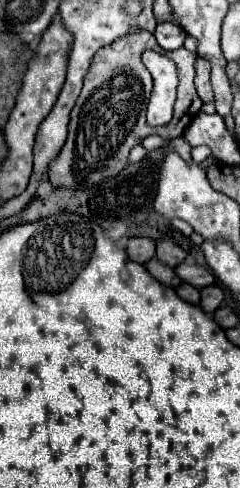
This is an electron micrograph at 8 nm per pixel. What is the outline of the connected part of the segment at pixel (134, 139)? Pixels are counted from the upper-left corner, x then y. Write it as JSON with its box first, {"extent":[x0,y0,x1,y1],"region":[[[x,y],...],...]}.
{"extent":[49,27,199,189],"region":[[[133,27],[127,35],[115,39],[115,43],[109,43],[107,47],[101,47],[95,53],[95,59],[91,61],[91,67],[87,71],[87,79],[83,81],[83,91],[71,111],[71,121],[69,121],[69,135],[67,141],[63,145],[63,149],[59,151],[59,155],[49,163],[49,181],[53,187],[71,187],[71,189],[81,189],[85,185],[97,185],[107,177],[117,175],[119,171],[123,171],[123,167],[127,165],[127,155],[129,151],[141,143],[143,137],[149,135],[161,135],[163,139],[175,139],[181,137],[185,133],[185,129],[191,125],[191,119],[195,119],[195,115],[199,113],[199,107],[191,107],[197,101],[197,91],[193,85],[195,79],[195,53],[189,53],[185,47],[167,53],[175,65],[179,67],[179,77],[181,77],[181,85],[177,91],[177,105],[175,105],[175,117],[169,125],[165,127],[149,127],[145,123],[145,101],[149,97],[149,89],[151,89],[151,75],[145,69],[145,65],[141,63],[141,53],[145,49],[153,49],[153,51],[163,51],[157,49],[157,41],[153,37],[153,33],[143,31],[139,27]]]}

